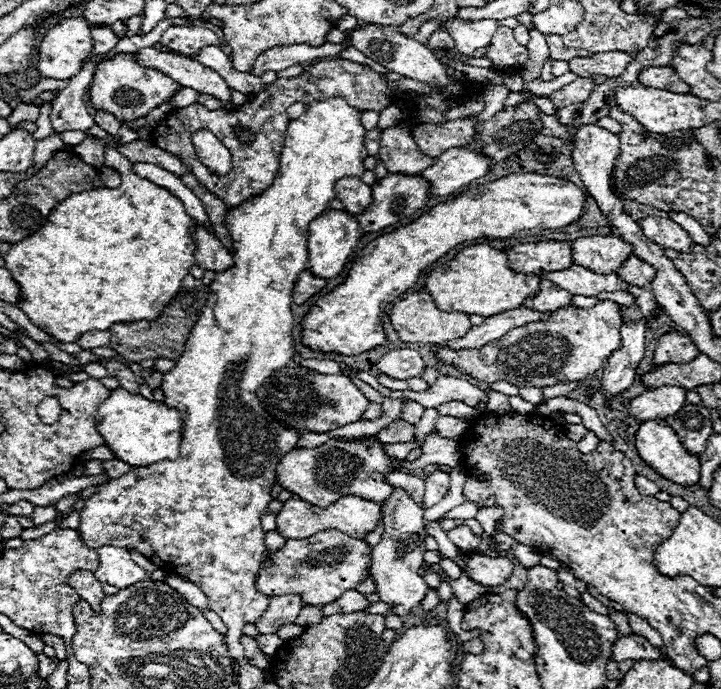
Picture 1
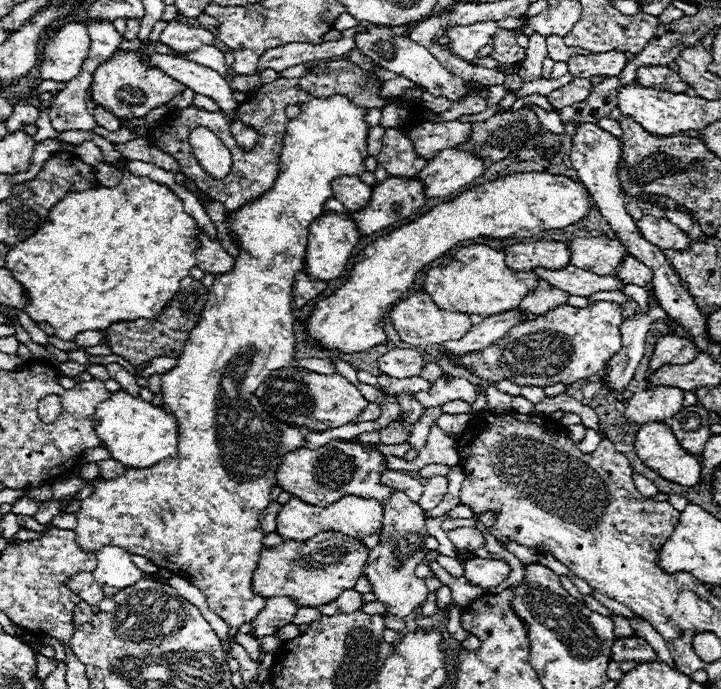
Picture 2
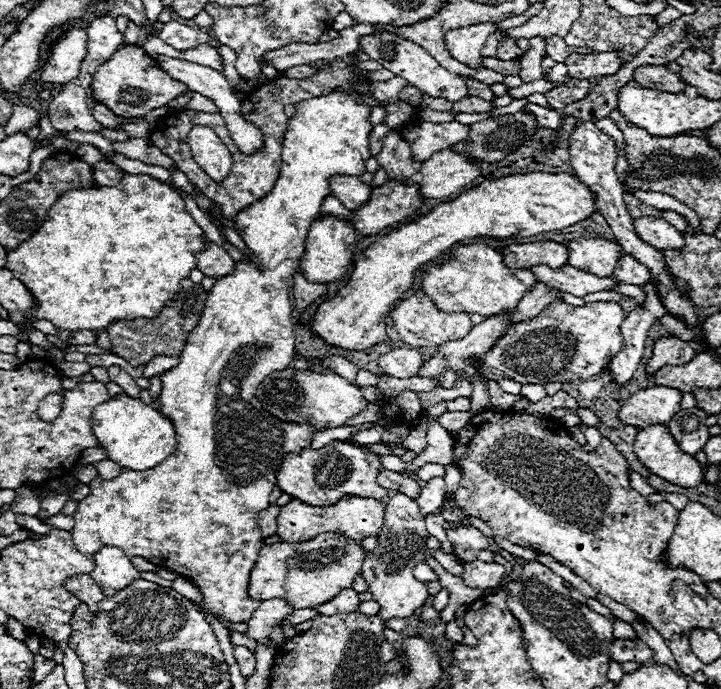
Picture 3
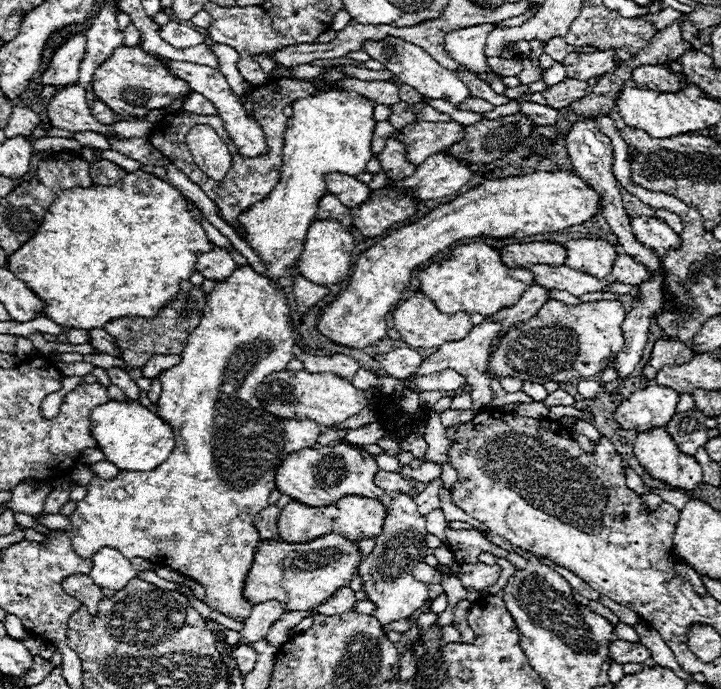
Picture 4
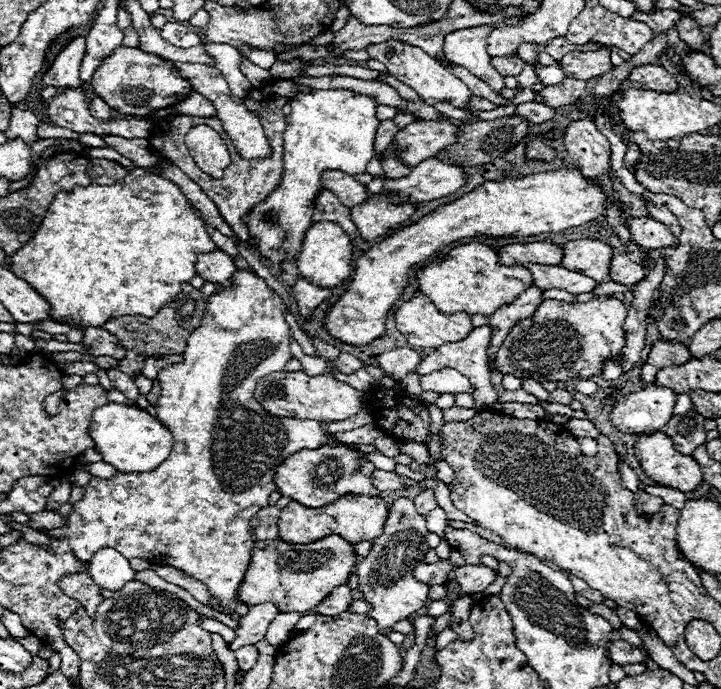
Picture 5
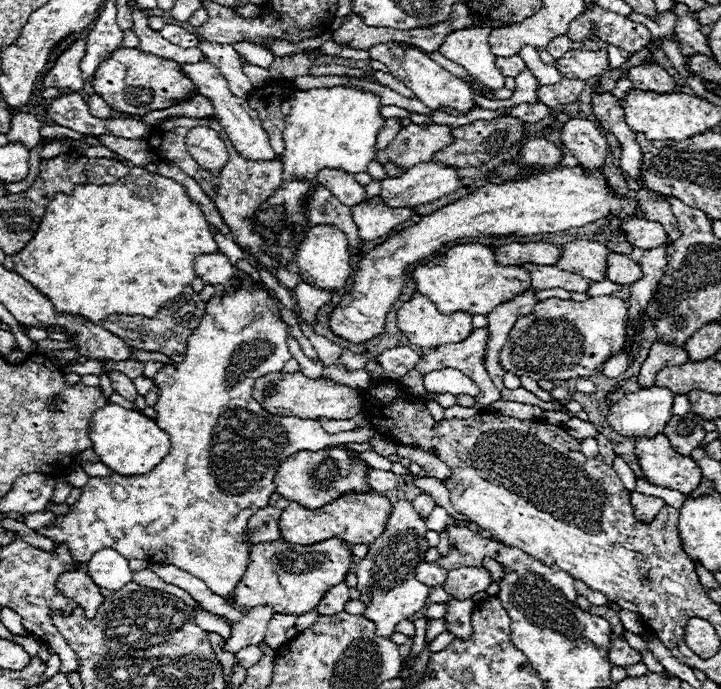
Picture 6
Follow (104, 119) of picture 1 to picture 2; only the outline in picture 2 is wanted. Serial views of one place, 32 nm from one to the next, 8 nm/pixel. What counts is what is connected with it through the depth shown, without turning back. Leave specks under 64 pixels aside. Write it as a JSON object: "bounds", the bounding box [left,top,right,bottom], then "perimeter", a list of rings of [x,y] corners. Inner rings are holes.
{"bounds":[92,106,120,132],"perimeter":[[[94,106],[92,116],[94,116],[94,120],[98,122],[98,126],[102,126],[102,128],[106,128],[106,130],[110,130],[110,132],[116,132],[116,130],[120,128],[118,118],[116,118],[112,112],[108,112],[104,106]]]}

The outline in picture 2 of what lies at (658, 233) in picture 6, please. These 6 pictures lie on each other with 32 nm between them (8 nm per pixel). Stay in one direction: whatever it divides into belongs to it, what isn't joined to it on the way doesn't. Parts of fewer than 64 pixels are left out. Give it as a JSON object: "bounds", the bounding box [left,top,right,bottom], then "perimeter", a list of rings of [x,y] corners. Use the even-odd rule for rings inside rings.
{"bounds":[636,216,688,250],"perimeter":[[[644,216],[636,220],[638,230],[642,232],[642,238],[646,238],[650,244],[658,246],[660,250],[672,248],[672,250],[686,250],[688,248],[688,236],[678,226],[664,218]]]}

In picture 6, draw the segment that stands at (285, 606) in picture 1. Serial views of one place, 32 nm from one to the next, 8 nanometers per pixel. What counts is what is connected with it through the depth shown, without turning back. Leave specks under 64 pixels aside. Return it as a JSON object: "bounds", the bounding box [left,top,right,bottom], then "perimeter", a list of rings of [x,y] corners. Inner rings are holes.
{"bounds":[224,606,272,652],"perimeter":[[[258,606],[252,608],[240,622],[232,624],[232,636],[224,640],[224,650],[226,652],[240,652],[242,648],[250,646],[250,644],[260,644],[264,640],[264,632],[266,632],[266,624],[272,618],[272,610],[268,606]]]}

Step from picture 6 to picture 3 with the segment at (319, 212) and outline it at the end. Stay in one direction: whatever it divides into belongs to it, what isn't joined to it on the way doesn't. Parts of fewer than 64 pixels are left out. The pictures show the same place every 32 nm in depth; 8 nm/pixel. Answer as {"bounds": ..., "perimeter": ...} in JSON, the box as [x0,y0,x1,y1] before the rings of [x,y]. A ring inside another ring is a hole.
{"bounds":[318,196,352,222],"perimeter":[[[326,196],[326,200],[322,200],[318,218],[324,218],[324,216],[336,216],[336,218],[342,218],[342,220],[350,222],[350,218],[352,218],[352,210],[348,210],[346,206],[342,206],[342,202],[338,202],[338,198],[334,198],[334,196]]]}

